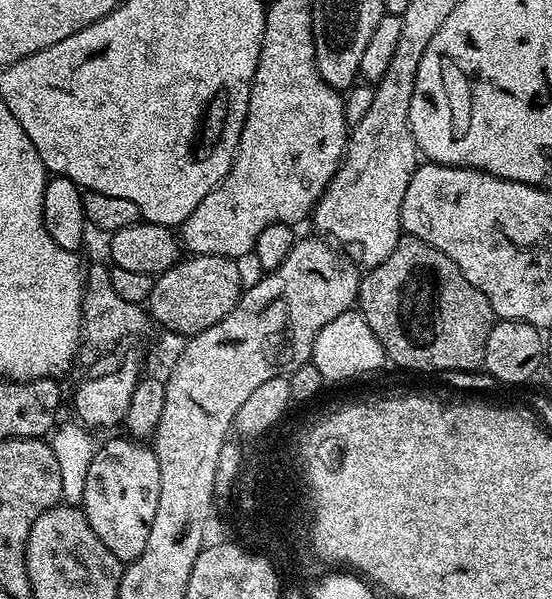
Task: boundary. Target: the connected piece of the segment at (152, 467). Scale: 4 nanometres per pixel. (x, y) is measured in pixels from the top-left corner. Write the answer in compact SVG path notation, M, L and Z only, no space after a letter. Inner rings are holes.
M128 435L113 437L106 445L102 444L95 459L91 459L87 487L83 490L80 508L85 511L87 523L91 523L91 531L95 531L99 539L103 539L103 547L107 547L107 551L111 551L111 555L115 555L123 563L134 561L139 555L143 555L143 547L147 547L147 535L151 535L155 507L159 507L159 459L152 448L144 440Z

